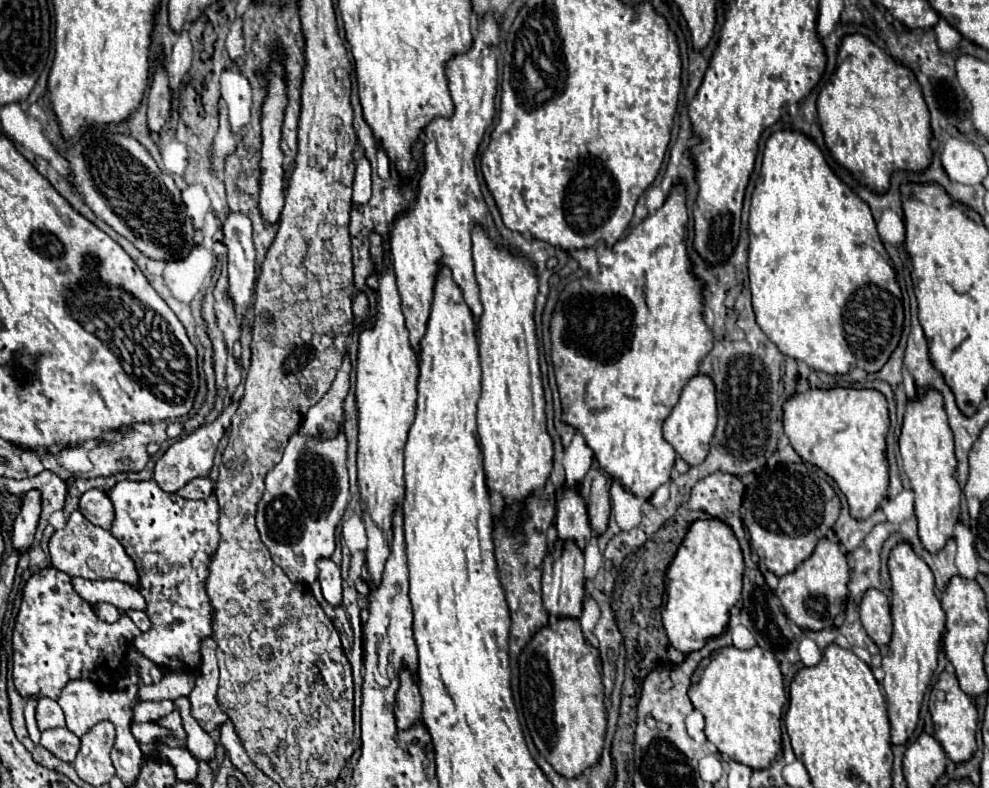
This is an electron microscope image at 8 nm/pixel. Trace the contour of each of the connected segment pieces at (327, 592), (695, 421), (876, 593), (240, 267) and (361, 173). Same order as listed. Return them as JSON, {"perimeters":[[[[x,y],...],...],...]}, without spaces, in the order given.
{"perimeters":[[[[319,559],[317,567],[319,567],[319,583],[321,583],[323,597],[333,607],[339,605],[341,603],[341,583],[343,583],[339,565],[335,565],[331,559]]],[[[695,375],[685,385],[677,405],[663,423],[663,437],[675,447],[675,451],[687,461],[687,465],[699,465],[709,453],[709,443],[717,425],[717,399],[715,383],[709,375]]],[[[867,589],[859,607],[861,607],[861,623],[865,625],[869,637],[877,645],[887,645],[893,631],[889,599],[879,589]]],[[[229,211],[223,225],[223,245],[227,247],[227,259],[229,259],[229,291],[233,295],[235,313],[247,315],[253,305],[253,285],[255,285],[255,247],[251,239],[251,219],[241,211]]],[[[357,145],[361,157],[355,157],[355,179],[353,179],[353,205],[367,205],[371,199],[371,165],[363,153],[363,147]]]]}

